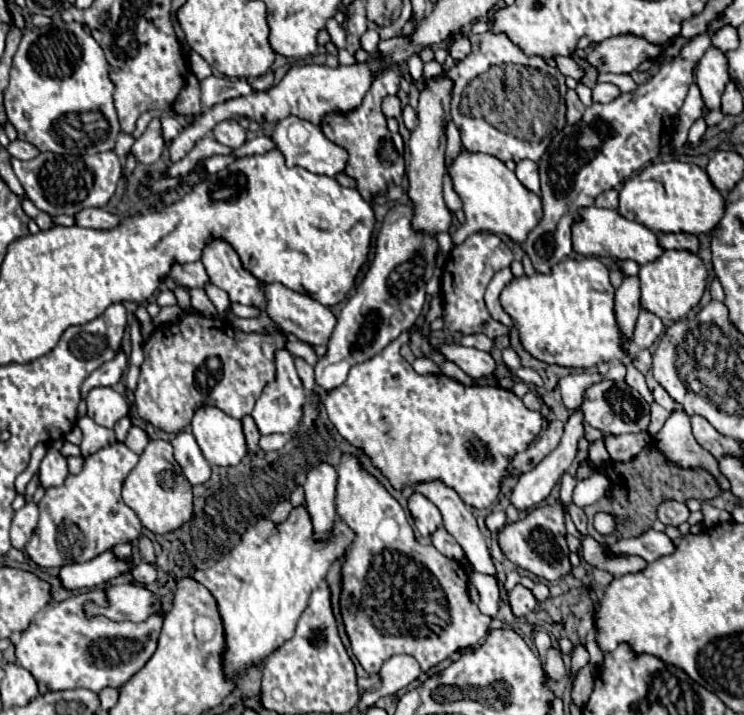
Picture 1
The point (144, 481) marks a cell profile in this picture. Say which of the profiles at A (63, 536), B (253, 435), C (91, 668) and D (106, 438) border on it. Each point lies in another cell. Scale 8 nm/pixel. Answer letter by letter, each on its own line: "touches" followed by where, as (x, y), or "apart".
A: touches (123, 498)
B: apart
C: apart
D: apart

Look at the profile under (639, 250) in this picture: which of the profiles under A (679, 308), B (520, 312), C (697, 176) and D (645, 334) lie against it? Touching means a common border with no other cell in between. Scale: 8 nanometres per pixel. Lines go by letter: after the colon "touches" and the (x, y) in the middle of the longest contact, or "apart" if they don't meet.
A: touches (653, 261)
B: touches (588, 256)
C: touches (635, 221)
D: apart

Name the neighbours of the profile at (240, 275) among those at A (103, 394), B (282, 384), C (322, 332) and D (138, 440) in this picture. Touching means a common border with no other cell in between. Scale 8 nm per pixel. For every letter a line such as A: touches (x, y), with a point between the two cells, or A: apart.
A: apart
B: apart
C: touches (264, 298)
D: apart

